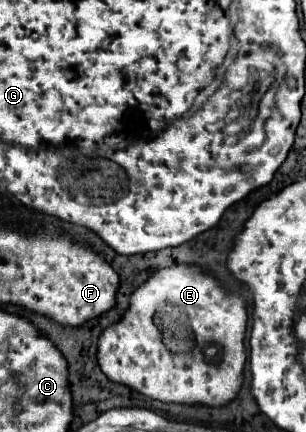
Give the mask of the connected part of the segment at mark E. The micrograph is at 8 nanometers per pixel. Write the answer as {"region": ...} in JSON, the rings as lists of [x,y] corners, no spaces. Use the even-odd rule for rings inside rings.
{"region":[[[170,266],[154,272],[138,290],[134,290],[134,294],[130,296],[130,308],[122,316],[122,320],[102,332],[98,340],[98,362],[102,372],[112,382],[126,384],[144,396],[162,402],[222,406],[234,400],[242,386],[242,368],[246,362],[244,354],[246,320],[248,314],[242,296],[226,294],[212,276],[204,274],[196,266]],[[216,332],[222,332],[222,350],[224,350],[222,364],[218,366],[214,366],[204,358],[204,346],[212,340],[218,340]]]}

